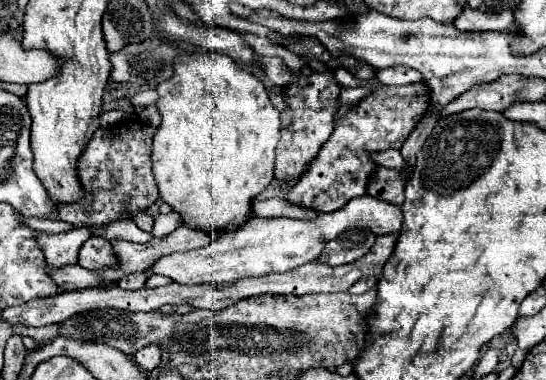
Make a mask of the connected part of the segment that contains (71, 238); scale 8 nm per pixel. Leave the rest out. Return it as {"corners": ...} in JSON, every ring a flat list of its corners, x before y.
{"corners":[[77,225,69,233,59,233,59,235,41,233,37,237,37,243,41,243,41,247,45,251,47,265,51,265,53,269,61,269,61,267,77,263,79,247,83,245,83,241,89,239,89,235,91,233,89,233,87,225]]}

